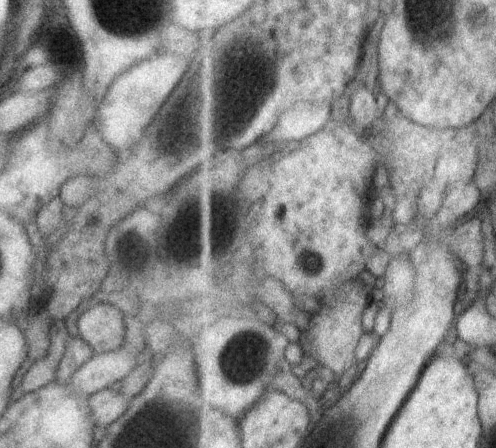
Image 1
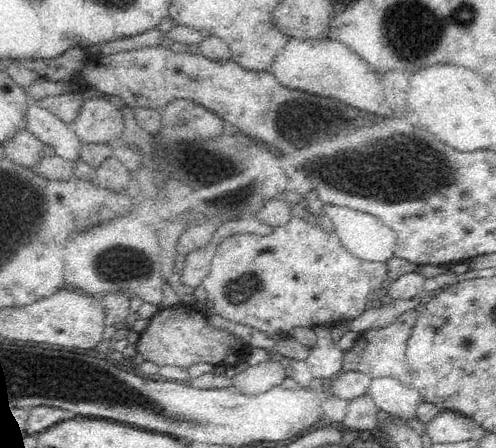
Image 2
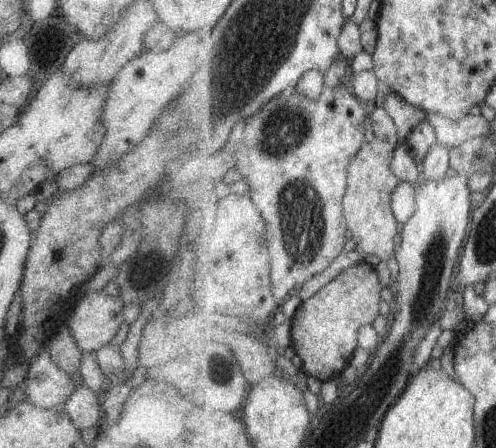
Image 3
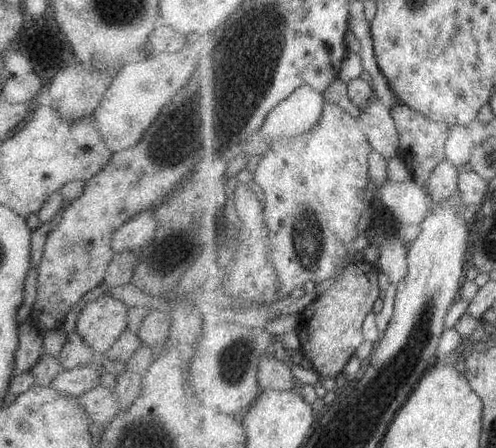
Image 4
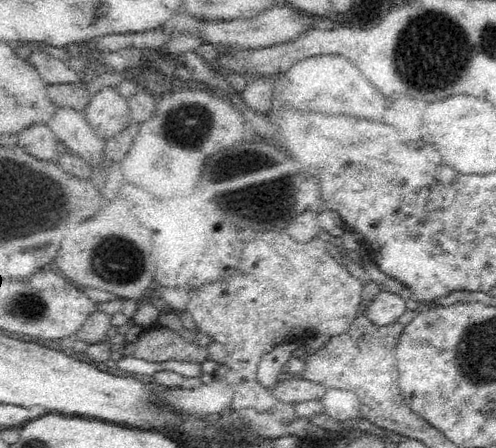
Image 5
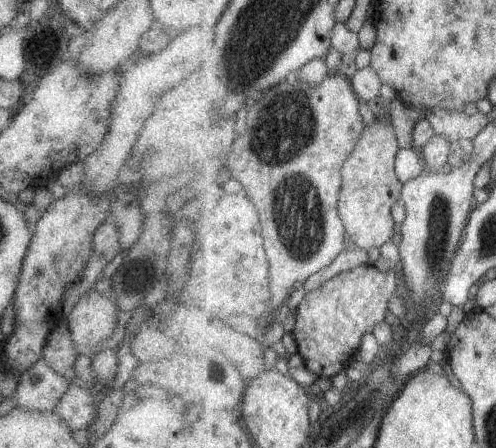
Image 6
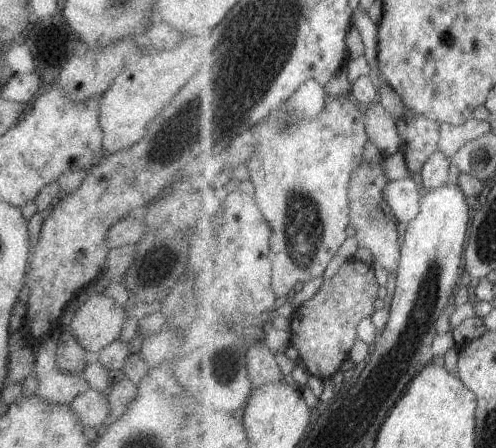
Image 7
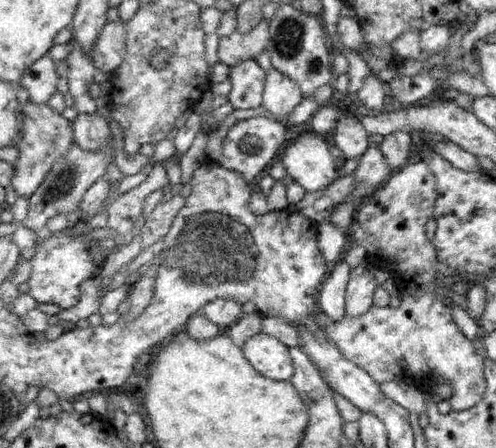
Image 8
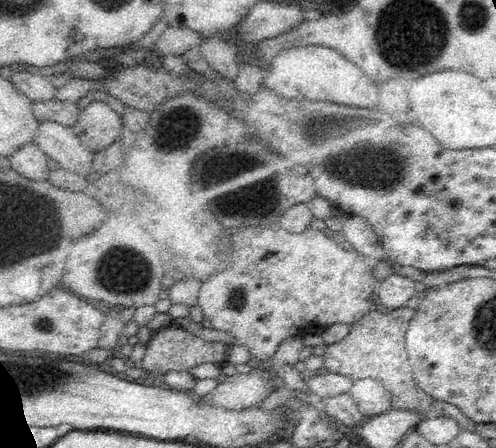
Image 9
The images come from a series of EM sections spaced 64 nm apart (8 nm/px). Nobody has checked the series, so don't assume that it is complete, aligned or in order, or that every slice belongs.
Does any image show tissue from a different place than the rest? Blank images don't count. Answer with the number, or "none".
8

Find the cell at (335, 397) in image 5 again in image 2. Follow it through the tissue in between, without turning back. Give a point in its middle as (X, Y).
(388, 396)

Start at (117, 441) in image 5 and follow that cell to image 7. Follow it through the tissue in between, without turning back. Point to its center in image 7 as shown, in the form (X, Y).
(435, 424)

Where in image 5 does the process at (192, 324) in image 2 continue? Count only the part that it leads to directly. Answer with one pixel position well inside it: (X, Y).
(160, 346)

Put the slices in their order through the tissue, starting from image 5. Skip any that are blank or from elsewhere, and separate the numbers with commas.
5, 9, 1, 2, 4, 7, 3, 6

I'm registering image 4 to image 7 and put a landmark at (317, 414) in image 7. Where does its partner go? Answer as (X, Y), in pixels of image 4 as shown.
(320, 415)

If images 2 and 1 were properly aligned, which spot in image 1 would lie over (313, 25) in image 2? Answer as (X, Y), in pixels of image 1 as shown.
(87, 96)

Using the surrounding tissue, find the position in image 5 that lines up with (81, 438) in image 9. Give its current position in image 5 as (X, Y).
(60, 419)

